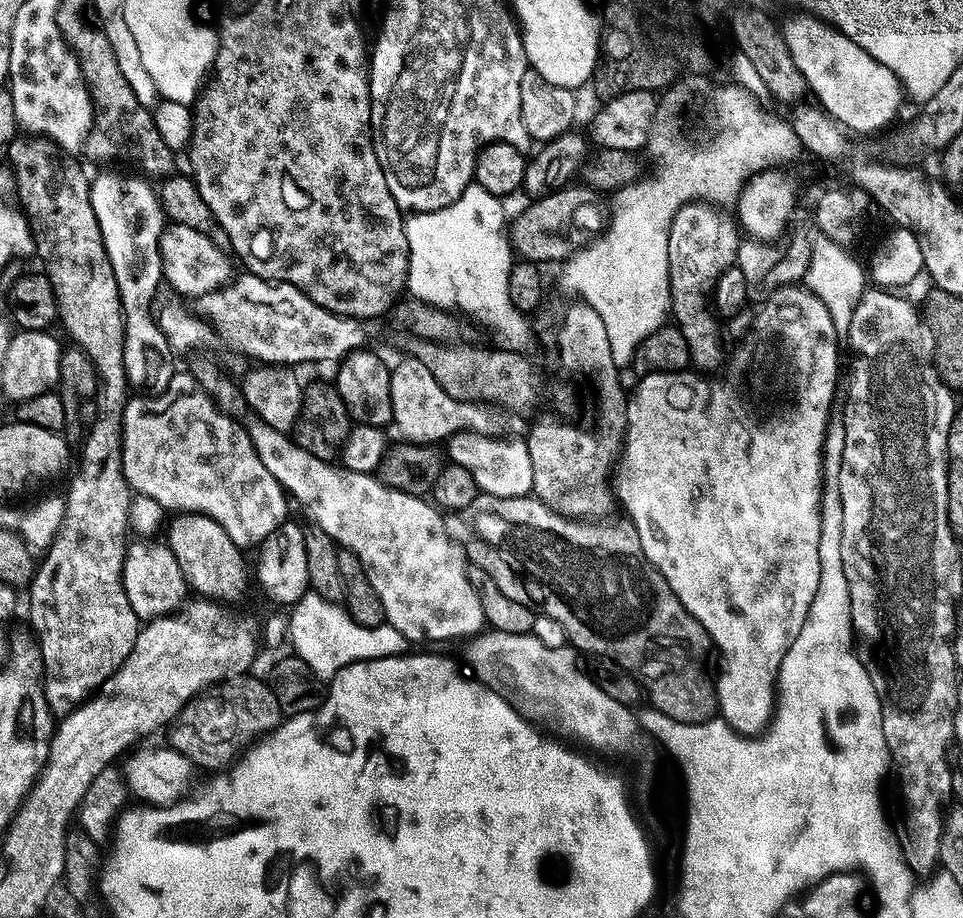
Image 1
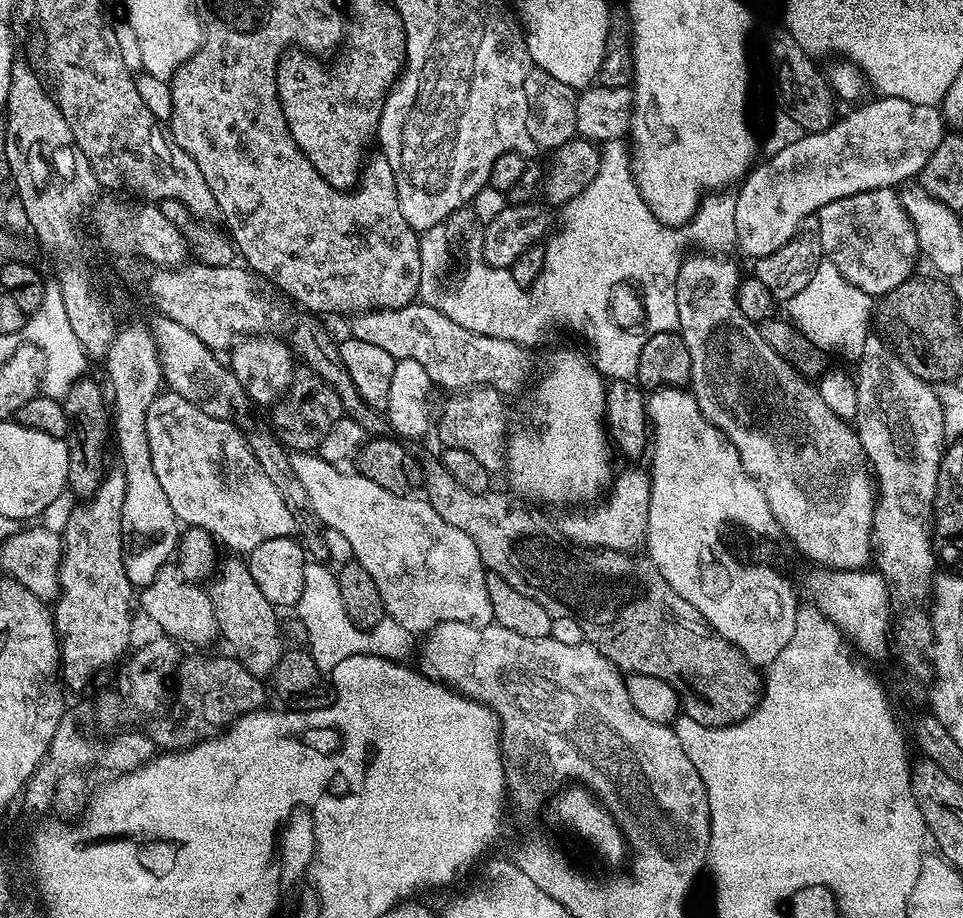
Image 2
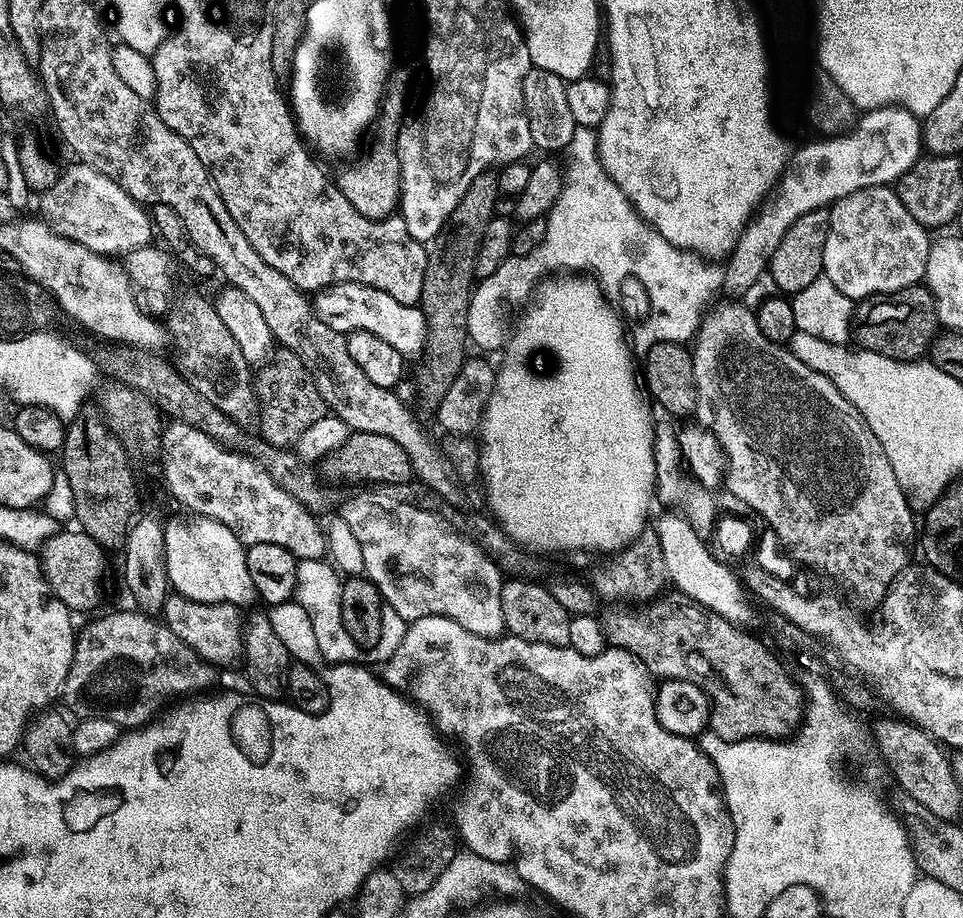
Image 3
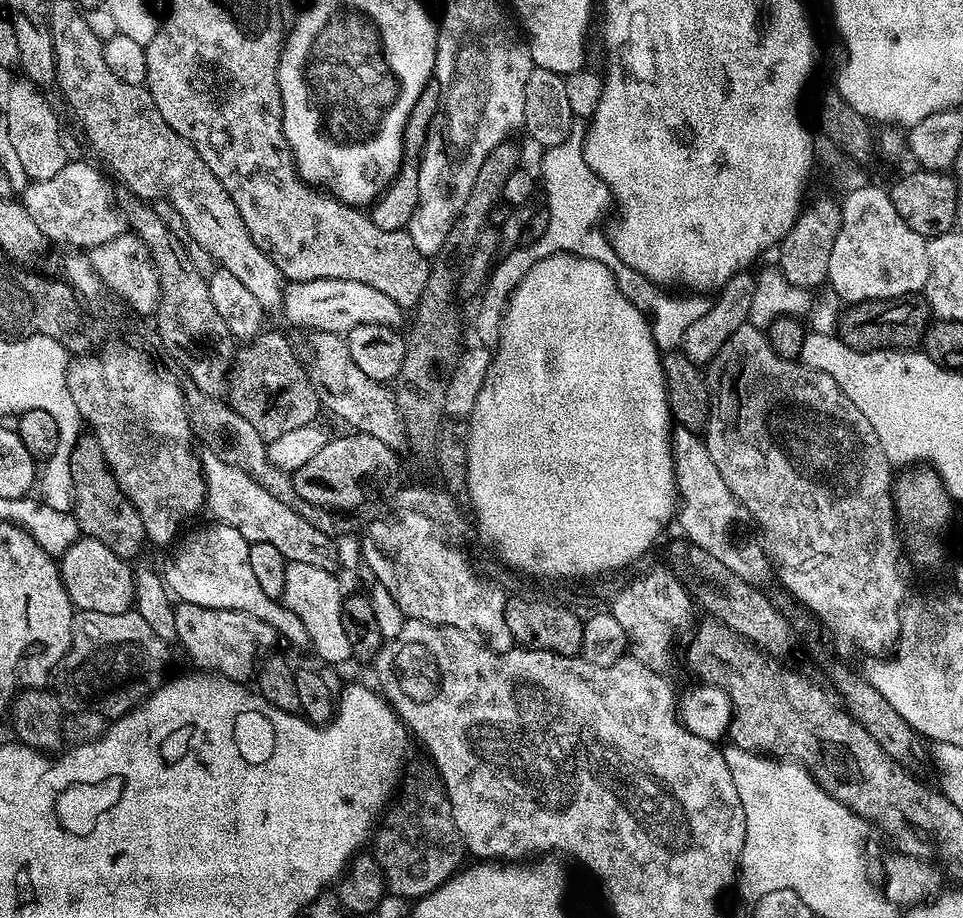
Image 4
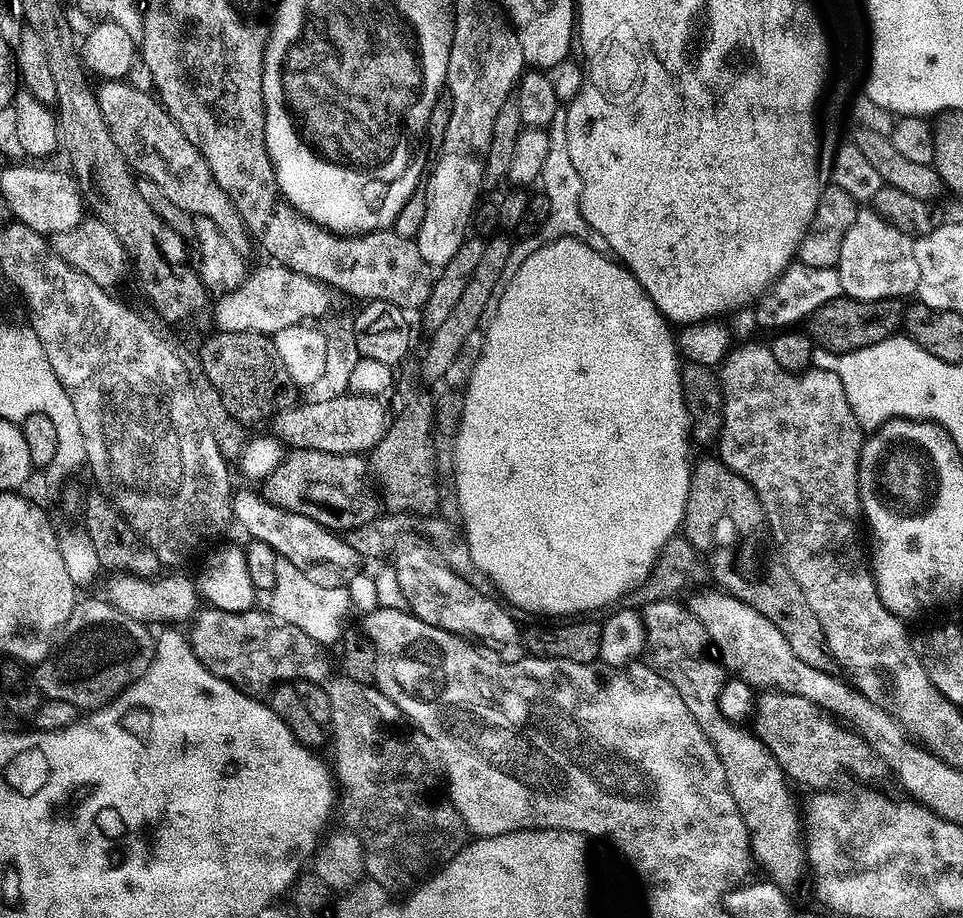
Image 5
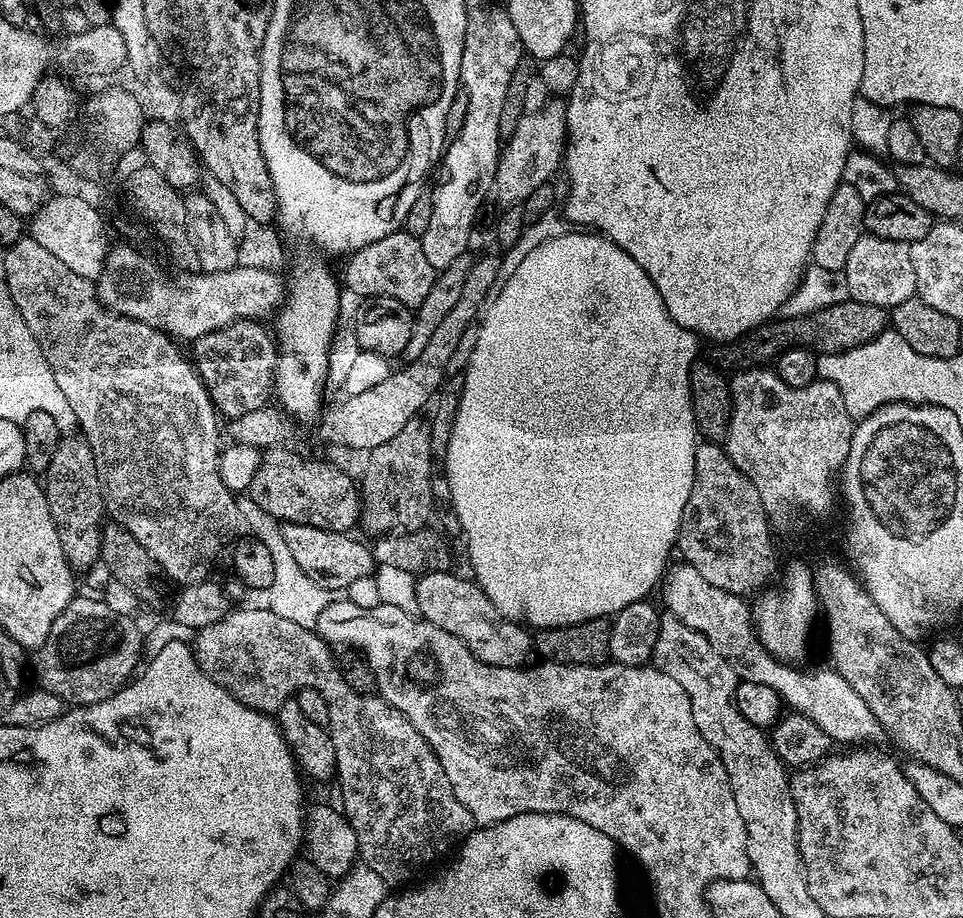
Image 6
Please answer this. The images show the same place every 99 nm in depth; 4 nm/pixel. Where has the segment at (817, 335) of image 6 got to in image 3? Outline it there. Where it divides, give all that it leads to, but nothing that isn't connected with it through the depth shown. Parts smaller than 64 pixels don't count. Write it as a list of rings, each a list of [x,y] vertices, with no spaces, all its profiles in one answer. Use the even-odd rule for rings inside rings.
[[[923,283],[886,296],[870,296],[855,305],[851,331],[857,345],[895,360],[919,361],[938,335],[936,299]],[[937,328],[937,329],[936,329]],[[857,340],[857,341],[856,341]]]

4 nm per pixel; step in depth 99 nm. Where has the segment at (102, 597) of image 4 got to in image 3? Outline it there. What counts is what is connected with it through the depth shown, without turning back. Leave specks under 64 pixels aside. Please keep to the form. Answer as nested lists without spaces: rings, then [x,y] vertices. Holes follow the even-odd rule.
[[[60,530],[55,536],[44,541],[38,552],[38,561],[52,595],[57,596],[68,609],[79,613],[78,611],[84,612],[99,602],[100,579],[104,576],[104,564],[100,554],[101,545],[91,540],[83,530],[75,531]]]

